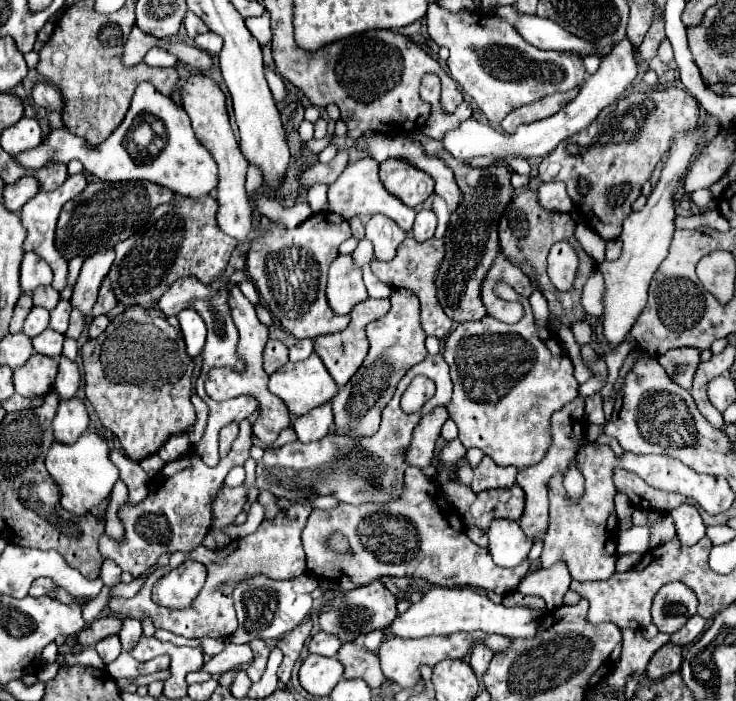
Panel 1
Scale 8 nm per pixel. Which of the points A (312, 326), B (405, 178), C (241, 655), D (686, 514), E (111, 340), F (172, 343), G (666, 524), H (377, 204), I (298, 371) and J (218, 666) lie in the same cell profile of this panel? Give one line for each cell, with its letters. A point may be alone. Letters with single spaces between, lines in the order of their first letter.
A
B
C J
D
E F
G
H
I

